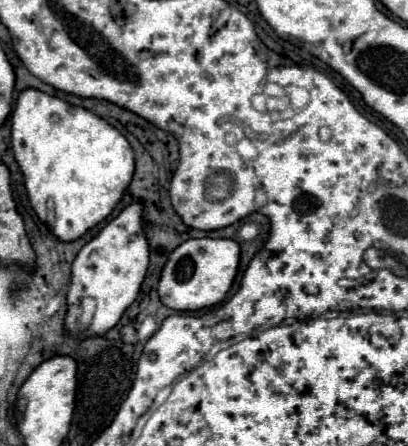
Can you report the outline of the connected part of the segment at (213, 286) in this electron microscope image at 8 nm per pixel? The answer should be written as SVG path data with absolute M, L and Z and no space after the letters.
M194 238L182 242L162 268L158 296L160 302L172 310L194 312L216 306L226 298L240 262L240 246L226 238Z

